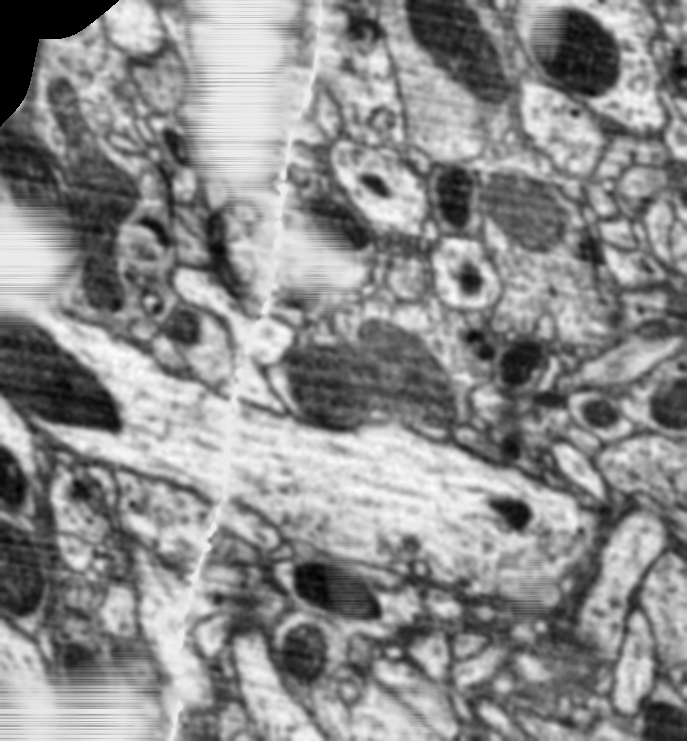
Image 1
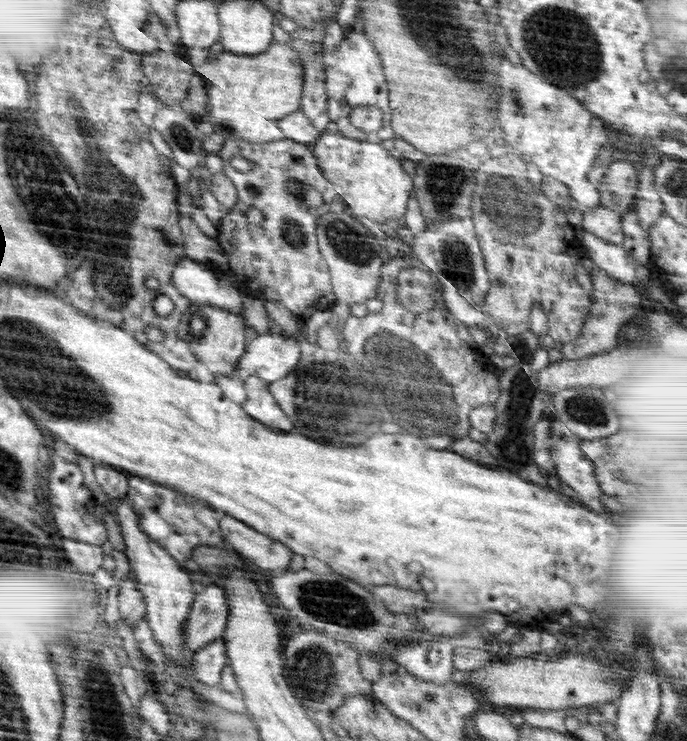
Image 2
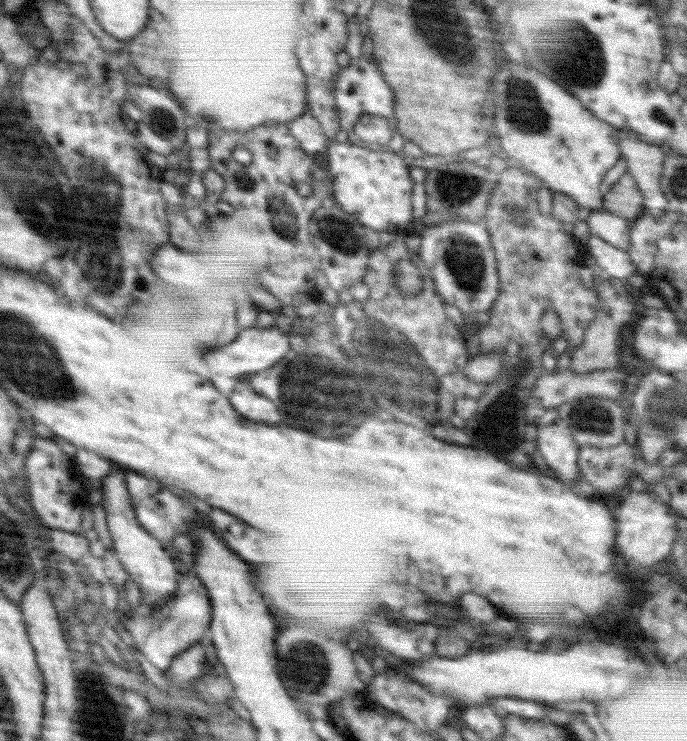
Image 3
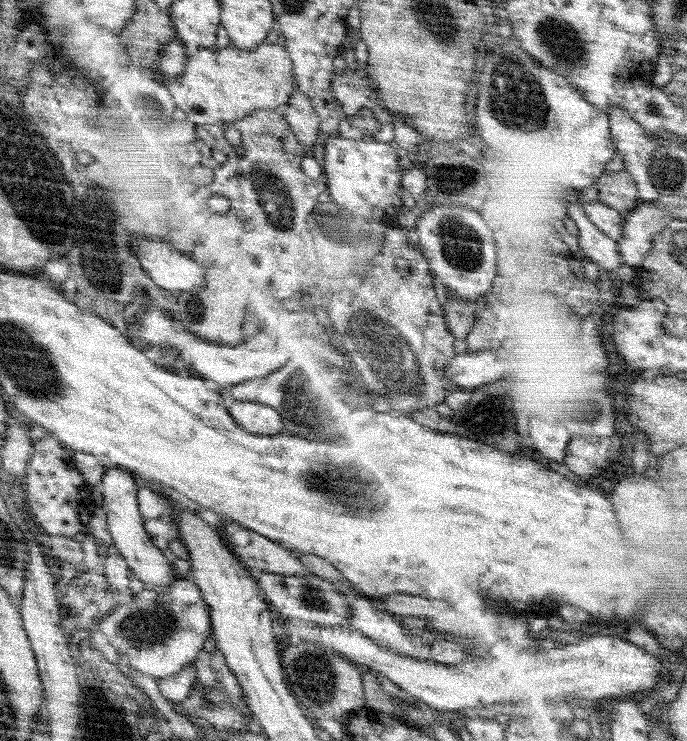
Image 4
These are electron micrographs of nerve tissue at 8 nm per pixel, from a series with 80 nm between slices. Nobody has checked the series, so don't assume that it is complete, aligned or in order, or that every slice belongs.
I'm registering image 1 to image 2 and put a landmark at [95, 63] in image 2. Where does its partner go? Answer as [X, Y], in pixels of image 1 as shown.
[84, 61]

